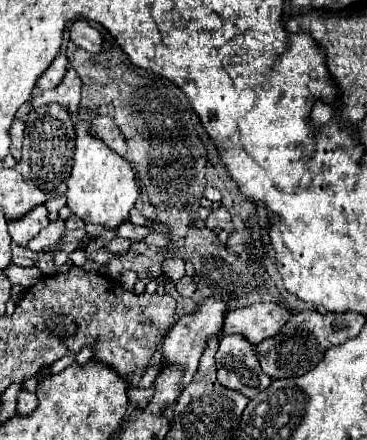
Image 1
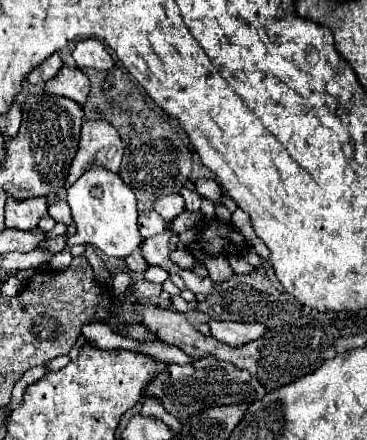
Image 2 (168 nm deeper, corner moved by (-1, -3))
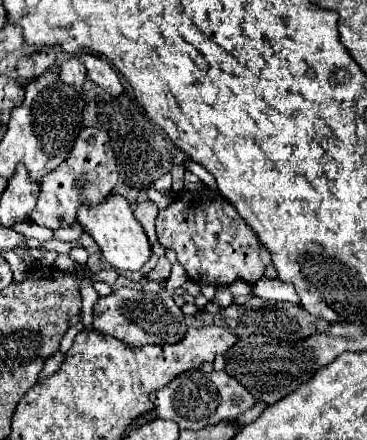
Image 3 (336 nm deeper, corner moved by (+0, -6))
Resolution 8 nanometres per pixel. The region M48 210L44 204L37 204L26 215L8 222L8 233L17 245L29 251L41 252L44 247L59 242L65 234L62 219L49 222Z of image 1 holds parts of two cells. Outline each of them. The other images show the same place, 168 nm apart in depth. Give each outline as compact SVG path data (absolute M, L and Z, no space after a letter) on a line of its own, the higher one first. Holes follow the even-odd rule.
M37 204L26 215L8 222L8 233L17 245L25 246L39 233L40 229L49 225L48 210L44 204Z
M57 219L54 223L49 222L49 225L40 229L39 233L32 237L30 241L26 242L25 249L41 252L44 247L59 242L63 234L65 234L66 226L62 219Z

